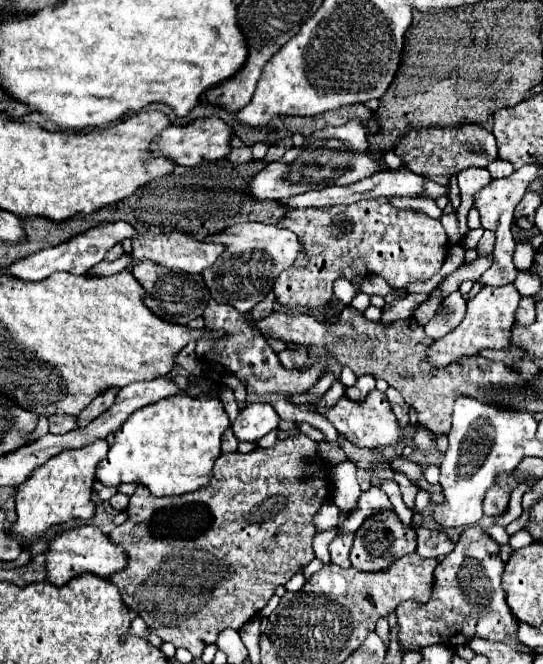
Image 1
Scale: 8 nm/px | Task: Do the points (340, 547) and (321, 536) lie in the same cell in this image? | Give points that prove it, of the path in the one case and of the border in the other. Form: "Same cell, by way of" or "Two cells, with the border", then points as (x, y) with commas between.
Two cells, with the border (331, 564), (329, 546), (330, 543), (334, 540), (334, 537), (337, 537), (337, 532), (339, 532)

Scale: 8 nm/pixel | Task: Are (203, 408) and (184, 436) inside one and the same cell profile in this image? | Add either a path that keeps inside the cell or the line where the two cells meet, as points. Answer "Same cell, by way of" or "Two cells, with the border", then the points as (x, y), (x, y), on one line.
Same cell, by way of (191, 421)

